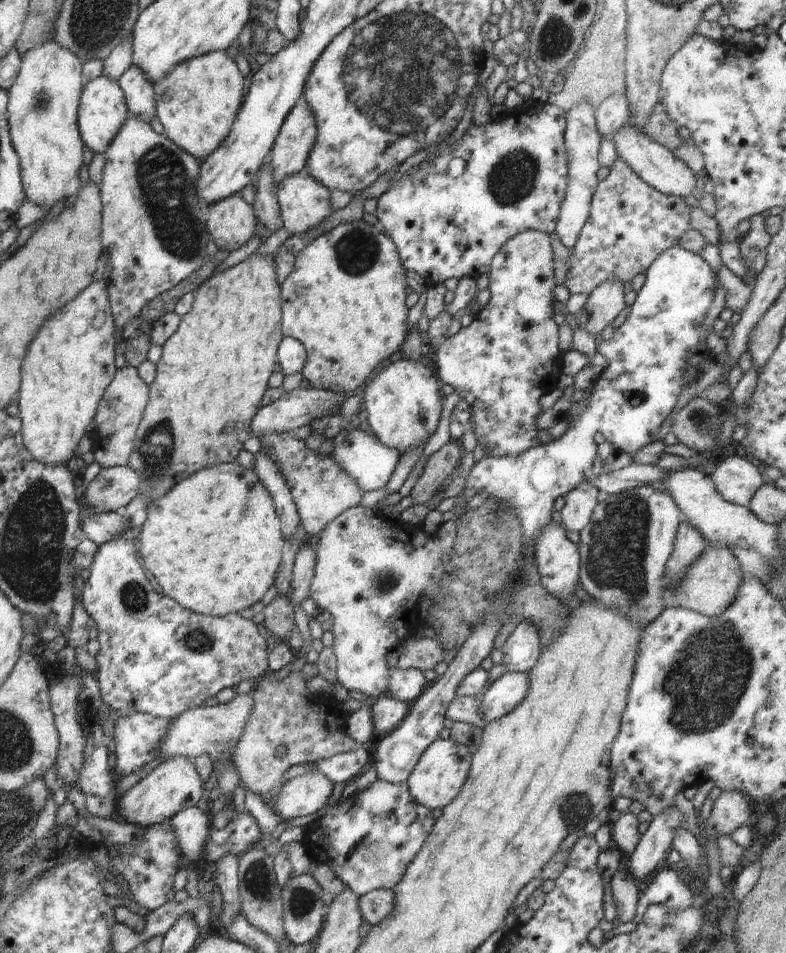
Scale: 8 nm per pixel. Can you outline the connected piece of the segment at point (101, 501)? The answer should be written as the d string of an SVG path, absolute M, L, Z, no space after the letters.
M101 468L90 486L81 488L79 494L94 512L117 513L133 500L140 482L142 480L132 468Z

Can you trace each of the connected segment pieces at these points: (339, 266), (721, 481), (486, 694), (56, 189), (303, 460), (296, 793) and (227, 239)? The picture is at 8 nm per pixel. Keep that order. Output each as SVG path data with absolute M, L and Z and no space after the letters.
M364 219L346 222L346 224L337 224L326 234L312 240L305 248L296 255L292 272L281 285L281 330L283 337L291 337L298 340L306 350L307 358L302 374L314 389L323 389L340 393L341 395L359 395L362 384L368 382L372 372L376 371L376 366L384 360L390 358L392 354L398 352L400 346L407 339L409 327L407 324L407 314L409 309L406 308L406 286L405 270L402 267L400 258L394 245L394 242L382 231L377 230L376 225L368 224Z
M739 452L728 456L709 478L725 502L748 508L754 494L765 484L762 469Z
M526 672L507 673L496 678L480 695L480 716L487 723L493 723L524 700L528 692Z
M47 41L38 48L28 50L21 57L16 82L8 91L9 132L12 146L20 158L25 200L30 200L40 208L50 209L58 200L67 197L66 184L79 176L79 169L82 168L85 145L80 137L77 122L78 102L85 84L82 66L80 58L72 50L60 46L55 41Z
M278 432L264 436L261 444L266 454L276 460L296 502L300 522L310 537L319 536L328 522L332 522L348 508L361 505L364 493L356 486L354 480L348 478L348 474L342 472L342 468L336 464L331 454L322 456L318 451L308 448L305 442L298 440L295 435L282 436Z
M309 771L288 780L271 803L282 821L308 816L322 809L331 798L333 784L320 772Z
M239 192L209 205L206 229L220 251L232 253L254 236L256 220L251 205Z

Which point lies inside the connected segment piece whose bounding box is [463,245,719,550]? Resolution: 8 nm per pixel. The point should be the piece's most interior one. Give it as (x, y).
(657, 352)

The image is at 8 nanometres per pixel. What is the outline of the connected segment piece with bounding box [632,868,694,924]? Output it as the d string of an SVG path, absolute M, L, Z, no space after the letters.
M673 868L657 873L651 884L640 894L636 914L632 919L637 924L644 920L644 912L648 906L662 904L664 908L676 912L691 908L694 896L688 884L679 878Z

